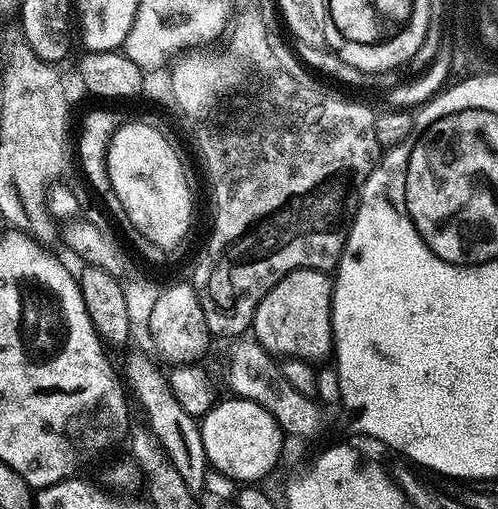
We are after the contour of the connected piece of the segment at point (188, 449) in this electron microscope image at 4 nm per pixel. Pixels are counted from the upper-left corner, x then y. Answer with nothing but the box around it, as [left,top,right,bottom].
[123,351,207,493]

